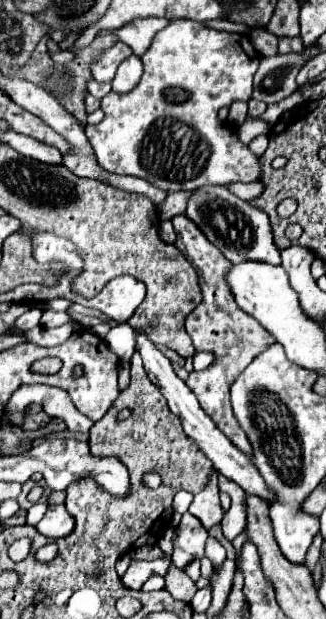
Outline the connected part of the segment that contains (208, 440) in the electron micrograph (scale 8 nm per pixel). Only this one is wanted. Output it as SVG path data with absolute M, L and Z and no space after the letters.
M135 331L135 341L137 341L135 347L137 347L139 355L143 357L143 365L145 365L145 371L147 371L147 375L149 375L149 379L161 389L161 393L165 395L165 399L167 399L167 403L169 403L169 409L181 419L185 433L201 447L201 451L209 457L209 461L213 463L213 467L215 467L219 473L223 473L227 479L235 481L243 491L253 493L253 495L259 495L259 497L263 497L265 501L269 501L269 493L271 493L271 491L267 489L267 485L265 485L265 481L261 479L259 471L253 467L251 459L249 459L245 453L241 453L241 451L215 427L215 423L211 421L211 417L199 407L197 397L195 397L195 395L189 391L189 387L175 375L175 371L173 371L169 359L155 347L155 343L145 335L145 331Z

